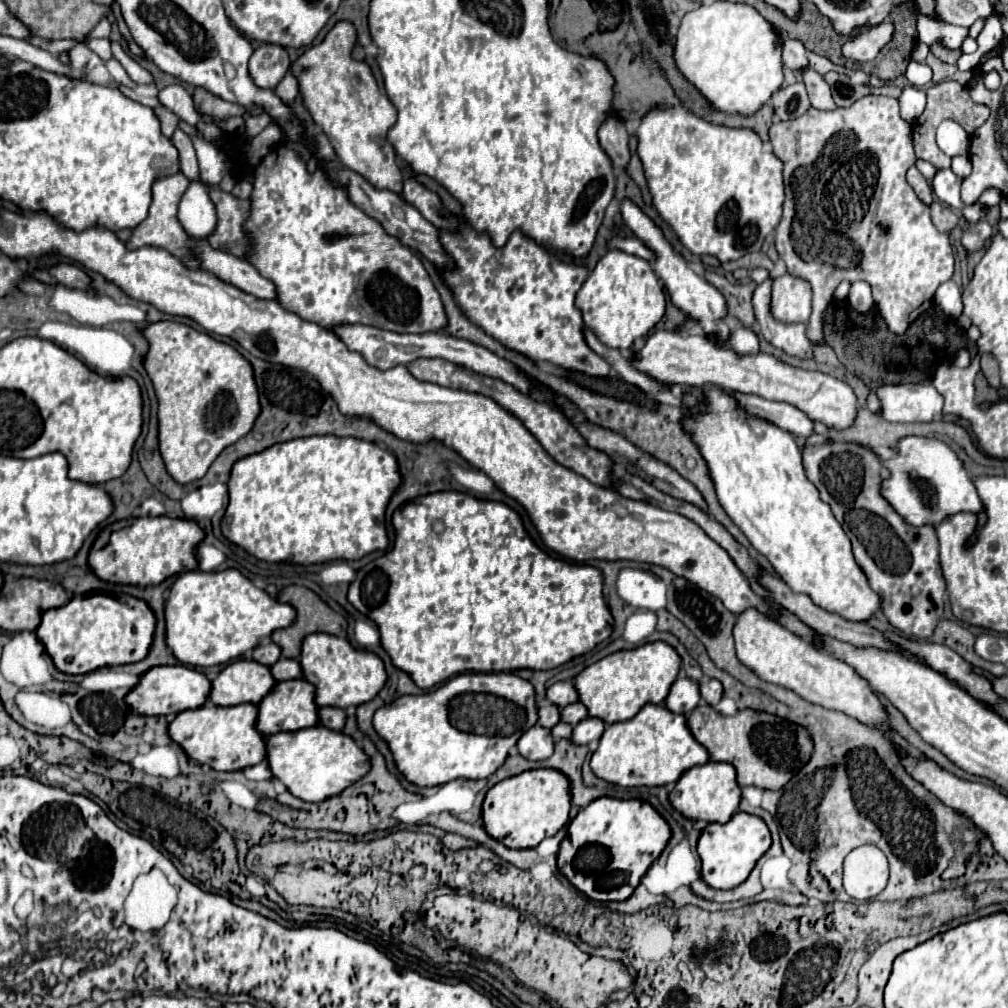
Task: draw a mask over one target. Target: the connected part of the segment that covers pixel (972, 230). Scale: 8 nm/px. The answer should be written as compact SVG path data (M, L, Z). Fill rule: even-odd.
M978 220L978 222L966 222L964 226L962 226L962 246L968 250L968 252L972 252L972 250L980 250L986 242L988 242L988 238L992 236L992 226L988 224L988 222L984 222L984 220Z

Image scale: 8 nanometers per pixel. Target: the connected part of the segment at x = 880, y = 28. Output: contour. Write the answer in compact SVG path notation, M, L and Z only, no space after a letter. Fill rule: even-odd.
M884 20L878 26L866 26L856 36L850 36L842 44L842 56L854 62L868 62L878 56L878 52L892 40L894 24L890 20Z

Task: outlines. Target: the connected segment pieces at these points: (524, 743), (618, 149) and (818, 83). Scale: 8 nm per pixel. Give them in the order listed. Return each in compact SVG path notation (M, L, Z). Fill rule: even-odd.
M542 726L530 728L520 740L518 740L518 750L524 758L528 760L546 760L554 752L554 740L552 732Z
M610 116L598 130L600 136L600 144L606 150L606 154L612 158L612 164L620 170L626 170L628 162L630 162L630 148L628 148L628 140L630 134L624 126L622 120Z
M806 68L802 72L802 82L808 90L808 98L814 108L818 108L818 110L834 110L836 108L836 104L830 96L830 86L818 72L814 72L812 68Z

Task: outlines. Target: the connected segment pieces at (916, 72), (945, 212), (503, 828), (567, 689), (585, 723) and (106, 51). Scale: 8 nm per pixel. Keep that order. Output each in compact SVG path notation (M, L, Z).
M910 60L908 70L906 70L904 76L908 78L910 84L914 84L914 86L918 86L918 88L924 88L926 84L932 82L932 70L930 70L926 64L914 62L914 60Z
M938 200L930 204L930 214L932 214L934 226L942 232L952 232L952 228L958 226L958 216L952 214L952 210L942 206Z
M550 768L528 770L492 786L482 806L486 832L508 848L536 848L544 838L556 836L570 820L572 794L566 774Z
M564 680L564 682L556 682L556 684L552 684L552 686L548 688L548 692L546 692L546 698L548 698L552 704L564 708L566 704L574 704L574 702L578 702L578 690L576 690L574 682Z
M586 718L574 726L572 742L574 744L588 744L592 740L600 740L604 730L606 730L606 724L600 718Z
M92 38L86 42L86 46L96 52L102 60L110 60L112 52L110 52L110 40L104 40L104 38Z

